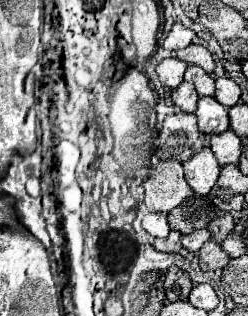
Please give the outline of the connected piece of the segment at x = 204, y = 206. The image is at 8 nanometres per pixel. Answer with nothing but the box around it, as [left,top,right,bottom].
[168,196,216,234]

